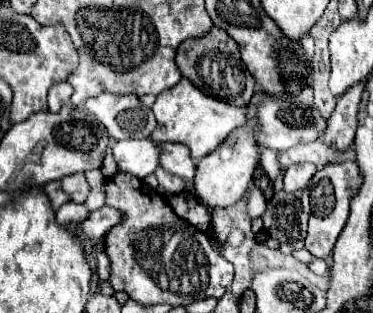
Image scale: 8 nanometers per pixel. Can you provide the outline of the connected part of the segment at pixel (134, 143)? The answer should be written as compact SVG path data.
M151 139L115 141L113 157L119 171L133 173L137 179L143 179L157 169L157 145Z

